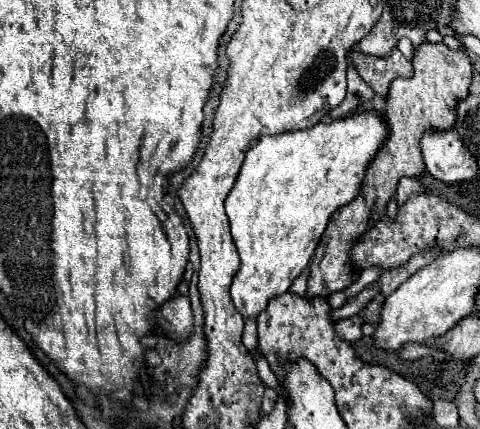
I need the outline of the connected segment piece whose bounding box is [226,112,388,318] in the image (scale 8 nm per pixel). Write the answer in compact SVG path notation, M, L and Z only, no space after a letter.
M362 112L342 120L334 120L330 124L318 122L308 130L264 136L246 152L234 188L226 198L230 230L242 262L232 280L230 294L234 306L242 312L244 318L258 316L258 312L262 312L274 296L288 292L294 278L298 278L308 266L330 218L360 194L366 168L372 162L372 156L376 156L376 152L382 148L386 138L388 124L384 122L384 118L378 112Z

